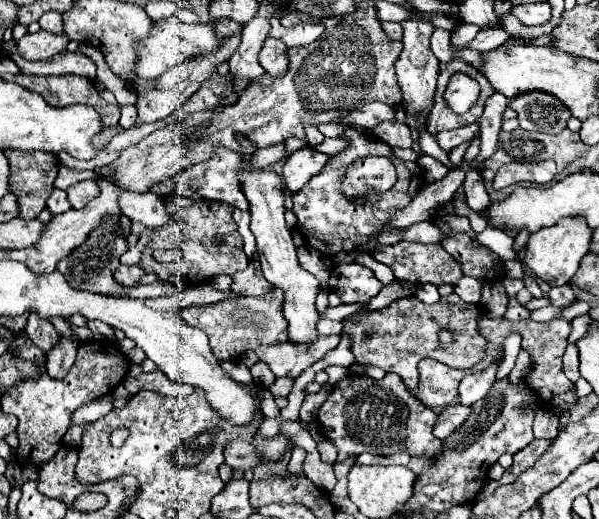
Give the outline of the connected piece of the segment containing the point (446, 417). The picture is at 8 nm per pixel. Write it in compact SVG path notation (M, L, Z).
M449 405L443 413L439 413L439 419L433 427L433 435L437 439L447 439L451 433L455 433L455 429L463 425L463 421L467 421L469 415L471 415L471 407Z

